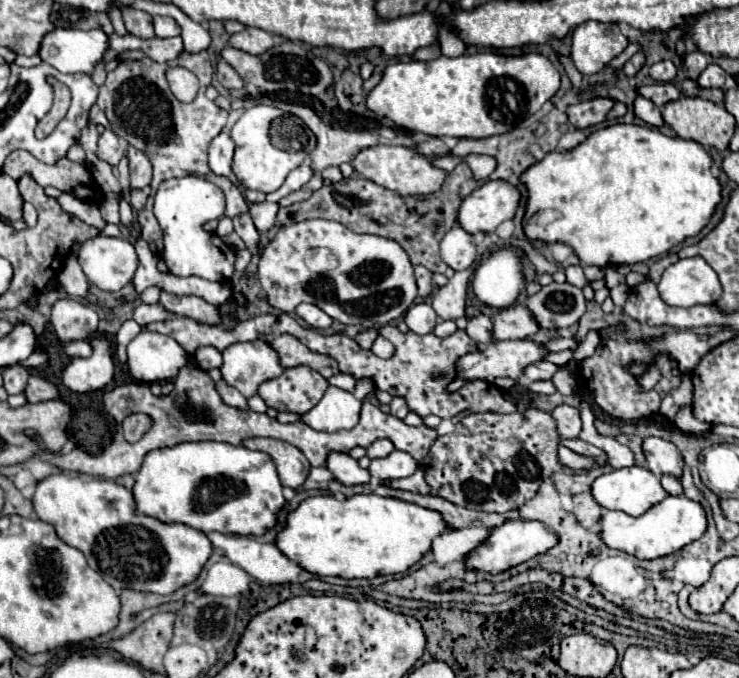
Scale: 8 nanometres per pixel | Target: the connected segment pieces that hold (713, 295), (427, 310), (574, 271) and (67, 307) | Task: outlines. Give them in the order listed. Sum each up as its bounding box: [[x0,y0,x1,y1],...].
[[657,258,721,308],[403,302,437,334],[565,266,589,288],[51,298,99,340]]

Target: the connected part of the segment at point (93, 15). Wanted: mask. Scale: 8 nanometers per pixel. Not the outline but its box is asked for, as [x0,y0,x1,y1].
[51,4,113,36]

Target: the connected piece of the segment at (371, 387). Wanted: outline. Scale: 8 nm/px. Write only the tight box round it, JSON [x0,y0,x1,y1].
[355,378,375,400]

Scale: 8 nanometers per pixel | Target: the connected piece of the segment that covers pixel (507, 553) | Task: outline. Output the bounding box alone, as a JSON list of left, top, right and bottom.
[467,520,559,574]

